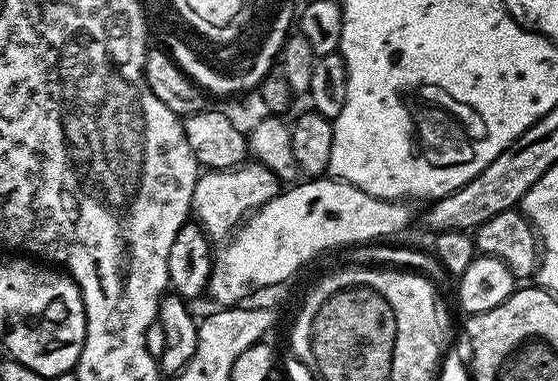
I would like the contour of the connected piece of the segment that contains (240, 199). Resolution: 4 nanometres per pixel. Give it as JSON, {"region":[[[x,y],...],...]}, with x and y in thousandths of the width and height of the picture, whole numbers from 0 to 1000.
{"region":[[[459,420],[441,423],[414,446],[367,446],[349,483],[344,559],[376,627],[403,630],[455,551],[484,530],[498,504],[496,457]]]}

